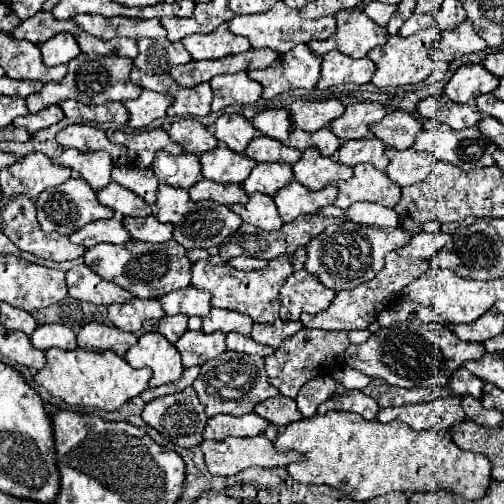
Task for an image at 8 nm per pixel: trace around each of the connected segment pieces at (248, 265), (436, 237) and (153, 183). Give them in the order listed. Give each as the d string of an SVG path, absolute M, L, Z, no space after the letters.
M240 256L240 258L232 258L228 264L230 264L232 268L238 268L238 270L258 270L258 268L264 268L264 266L266 266L266 260Z
M420 232L414 234L410 238L410 242L398 250L398 254L402 258L422 258L422 260L430 260L436 252L440 252L442 248L450 248L452 246L452 236L444 234L444 232L436 232L436 234L428 234L428 232Z
M116 166L112 170L112 180L120 186L136 192L140 198L144 198L150 206L156 204L156 190L158 190L158 178L152 172L152 168L138 168L138 166Z

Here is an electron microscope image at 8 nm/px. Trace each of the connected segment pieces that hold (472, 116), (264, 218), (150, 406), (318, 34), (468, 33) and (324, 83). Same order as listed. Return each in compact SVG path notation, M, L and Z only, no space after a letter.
M430 96L418 102L418 114L428 120L435 120L436 124L448 124L454 130L462 130L468 126L476 126L482 118L476 106L456 104L442 96Z
M254 192L254 194L250 194L246 204L232 204L228 208L232 212L236 212L242 218L242 222L252 224L262 230L278 230L282 226L282 220L280 220L280 214L276 210L272 196Z
M188 386L186 390L182 390L178 394L162 396L162 398L156 398L156 400L148 402L144 406L144 410L142 410L142 420L148 426L156 428L166 442L172 442L178 448L192 448L192 446L198 446L200 444L208 416L204 412L204 406L198 400L194 388Z
M276 2L272 6L272 10L268 12L260 12L260 14L250 14L250 16L234 16L228 24L230 32L242 38L248 38L248 42L252 44L252 48L272 48L280 54L292 50L298 44L308 44L312 40L326 40L334 34L336 30L336 18L334 16L326 16L326 18L318 18L318 20L302 20L298 16L298 10L288 8L284 2Z
M464 20L460 24L460 30L444 30L438 46L434 48L434 56L438 56L444 62L452 62L464 54L480 52L486 48L486 42L474 32L470 20Z
M328 52L322 56L322 76L318 82L318 88L324 90L328 86L338 84L366 84L370 82L376 66L370 58L354 60L342 52Z

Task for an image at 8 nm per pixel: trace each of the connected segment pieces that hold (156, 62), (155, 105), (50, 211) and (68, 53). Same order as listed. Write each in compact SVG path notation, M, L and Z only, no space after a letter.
M142 38L138 40L138 48L140 54L134 58L134 64L148 74L162 74L172 66L192 60L182 42L168 42L168 38Z
M142 90L144 94L138 96L136 100L126 100L124 106L130 112L130 120L128 126L130 128L144 128L148 126L152 120L166 116L166 108L170 106L172 98L166 94L158 94L152 90Z
M70 178L68 182L64 182L62 186L44 190L38 200L36 200L36 208L38 208L38 222L40 228L44 232L58 232L58 234L72 234L74 230L78 230L80 226L94 222L94 220L106 220L112 218L114 212L110 208L106 208L104 204L100 204L96 200L94 190L82 180L82 178Z
M56 34L54 38L46 40L40 46L40 50L42 50L42 60L46 66L66 64L68 60L80 54L80 46L72 34Z

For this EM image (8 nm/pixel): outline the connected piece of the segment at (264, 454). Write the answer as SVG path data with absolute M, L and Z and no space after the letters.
M264 434L250 438L226 438L222 442L204 440L200 448L208 470L222 476L238 474L250 466L284 468L290 462L302 460L298 452L276 452Z

